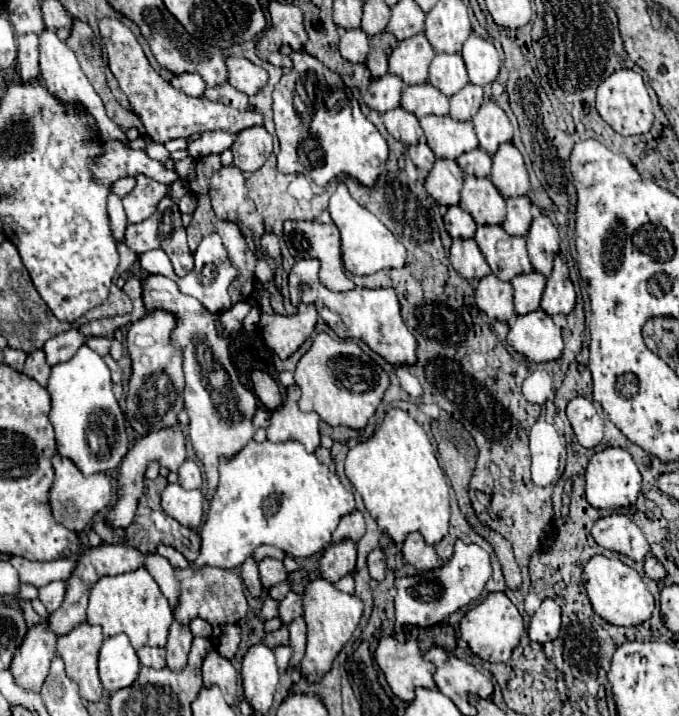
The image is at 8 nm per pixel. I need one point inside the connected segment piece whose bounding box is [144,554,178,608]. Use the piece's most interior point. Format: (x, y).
(159, 567)

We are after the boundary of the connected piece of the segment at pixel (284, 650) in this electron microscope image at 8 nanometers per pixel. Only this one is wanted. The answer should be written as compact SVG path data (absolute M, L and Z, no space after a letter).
M278 646L274 648L274 656L276 656L276 664L278 664L278 672L286 674L290 668L290 660L292 660L292 650L288 646Z

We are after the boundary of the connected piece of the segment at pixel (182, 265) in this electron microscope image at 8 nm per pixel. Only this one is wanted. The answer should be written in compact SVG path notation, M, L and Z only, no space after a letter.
M168 196L162 198L162 202L158 204L156 212L150 218L146 218L146 220L142 220L138 224L128 224L126 234L124 234L124 242L136 254L144 254L144 252L156 250L156 248L164 250L168 254L168 258L170 258L170 262L174 266L174 272L178 276L186 276L194 268L194 258L192 258L192 254L188 250L188 244L186 244L186 228L184 228L182 220L180 220L180 210Z

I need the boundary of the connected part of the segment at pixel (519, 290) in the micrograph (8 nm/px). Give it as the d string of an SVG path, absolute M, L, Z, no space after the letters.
M536 270L530 274L518 274L512 280L516 314L524 314L540 308L540 296L544 292L544 286L546 286L546 278Z

